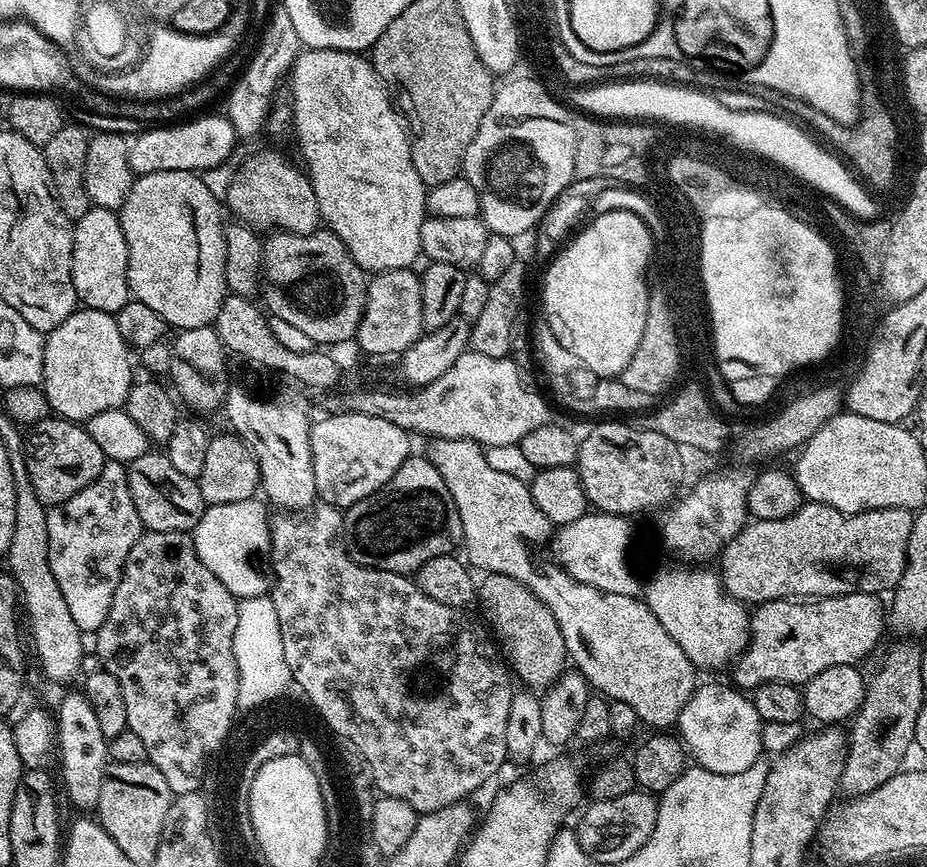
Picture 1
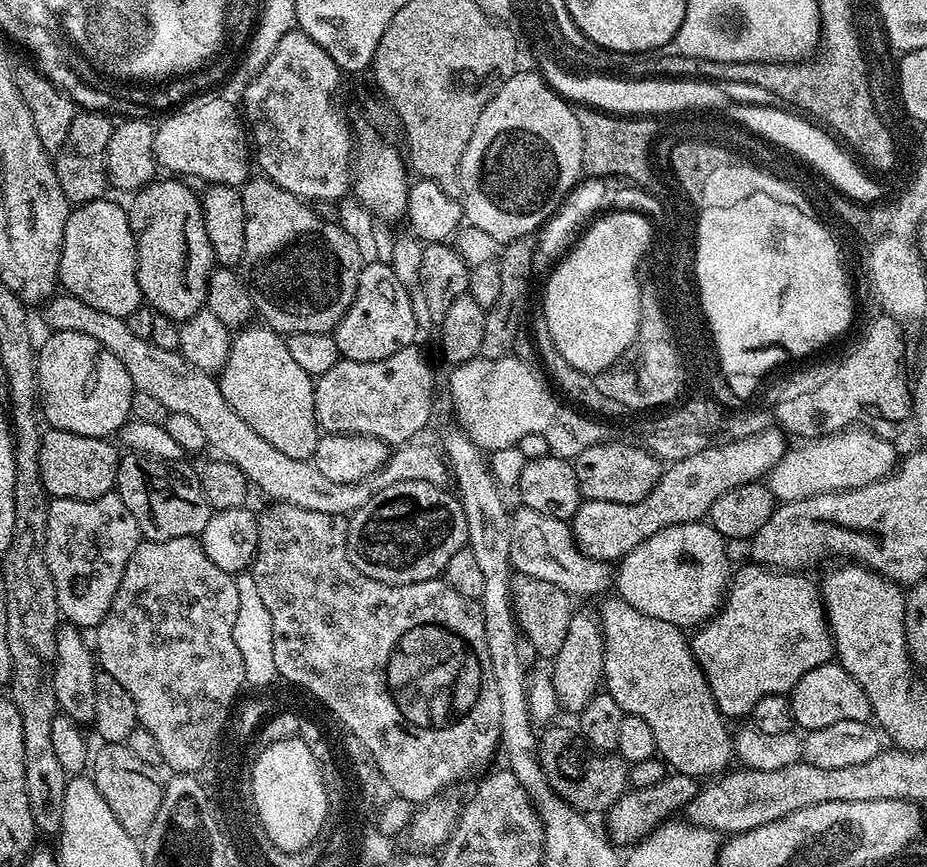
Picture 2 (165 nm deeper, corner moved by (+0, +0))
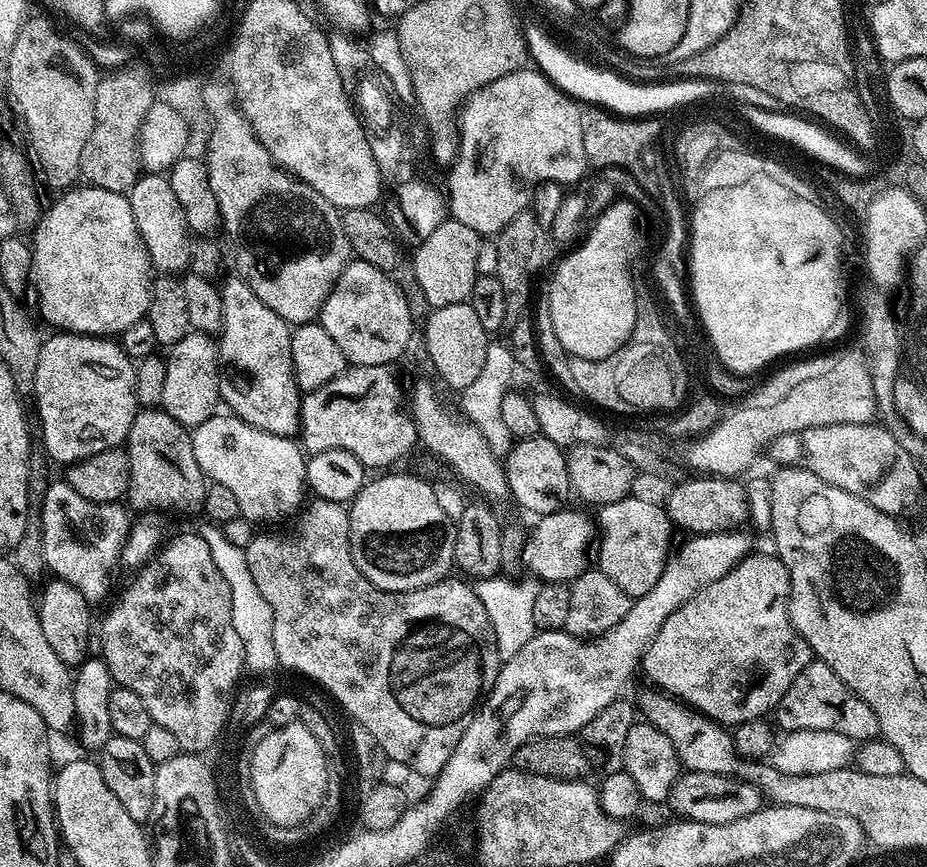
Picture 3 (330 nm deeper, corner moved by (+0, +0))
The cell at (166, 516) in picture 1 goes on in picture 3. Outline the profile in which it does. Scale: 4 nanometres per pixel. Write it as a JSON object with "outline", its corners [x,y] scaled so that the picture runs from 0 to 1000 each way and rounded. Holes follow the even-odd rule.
{"outline":[[[169,468],[148,474],[145,487],[140,491],[140,501],[136,509],[138,522],[138,566],[136,577],[143,587],[151,591],[213,591],[220,585],[220,571],[224,564],[221,547],[209,528],[209,517],[204,495],[195,491],[177,472]]]}

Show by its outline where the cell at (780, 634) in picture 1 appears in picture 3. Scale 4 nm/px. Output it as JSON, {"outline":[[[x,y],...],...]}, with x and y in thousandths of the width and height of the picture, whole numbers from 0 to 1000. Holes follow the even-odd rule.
{"outline":[[[820,637],[797,646],[775,671],[766,671],[762,681],[753,681],[744,694],[731,699],[714,727],[695,751],[693,775],[704,784],[707,792],[737,807],[778,837],[793,837],[806,830],[827,827],[844,810],[844,800],[852,796],[852,787],[869,773],[878,758],[876,746],[859,729],[850,712],[852,667],[850,654],[836,639]]]}

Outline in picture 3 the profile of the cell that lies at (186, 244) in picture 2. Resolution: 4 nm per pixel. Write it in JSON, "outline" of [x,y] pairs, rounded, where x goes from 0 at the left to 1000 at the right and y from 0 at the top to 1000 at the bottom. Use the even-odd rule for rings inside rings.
{"outline":[[[155,201],[146,215],[136,223],[140,242],[145,242],[145,256],[149,256],[149,270],[160,285],[160,299],[173,316],[197,315],[205,302],[208,273],[205,271],[196,234],[184,218],[182,204],[177,201]]]}

